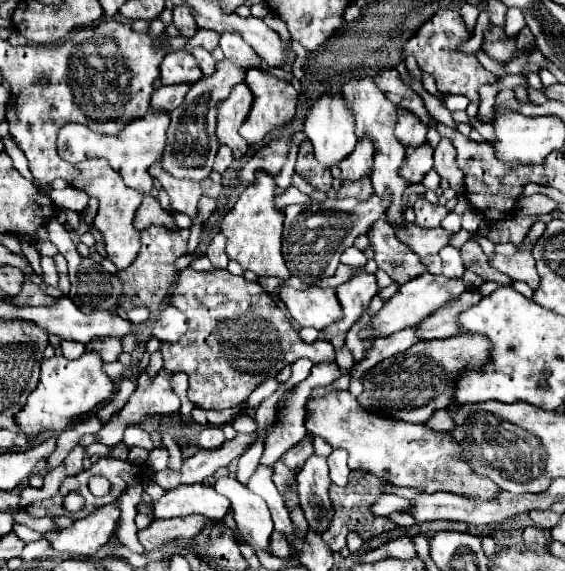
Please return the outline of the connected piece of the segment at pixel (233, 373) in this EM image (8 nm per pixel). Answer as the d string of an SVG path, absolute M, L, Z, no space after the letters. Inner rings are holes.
M186 267L180 271L180 281L170 297L170 303L186 313L188 333L182 335L176 345L162 343L164 367L170 371L184 371L190 377L188 399L202 409L240 405L264 379L278 375L282 367L300 357L308 357L314 365L336 363L336 349L332 343L322 339L304 343L258 281L248 281L226 269L204 273ZM210 379L214 383L210 383Z

